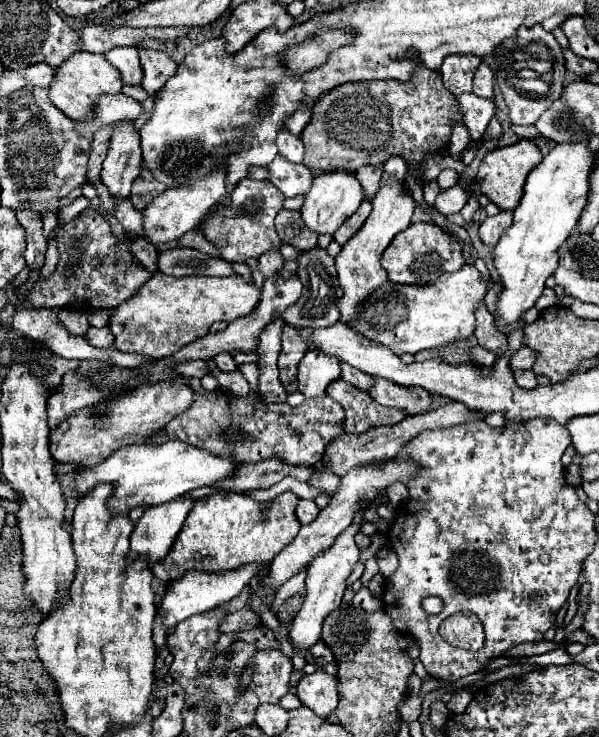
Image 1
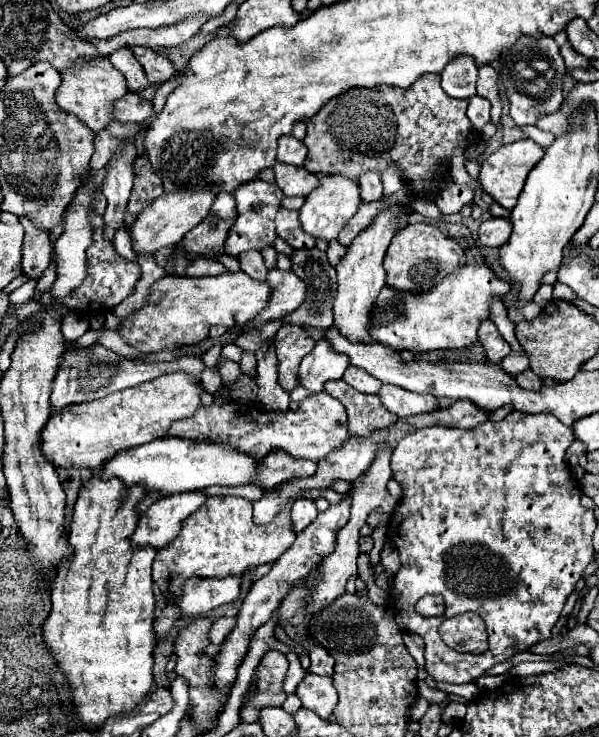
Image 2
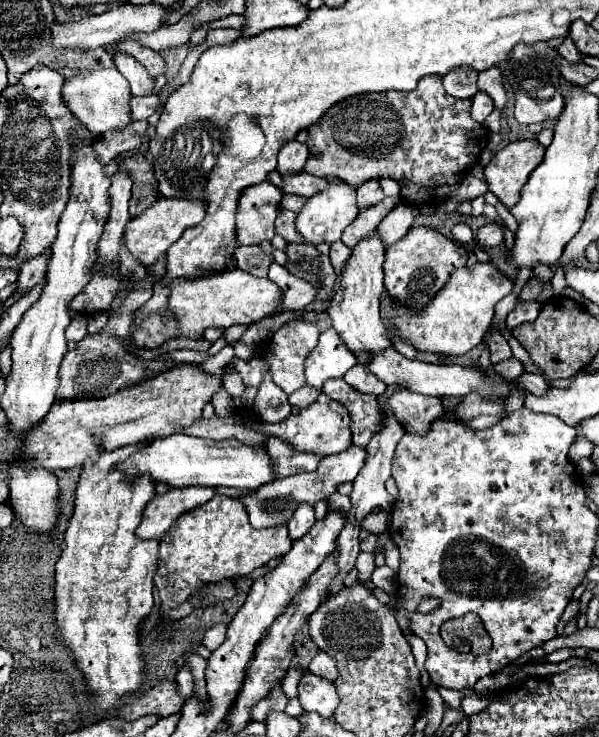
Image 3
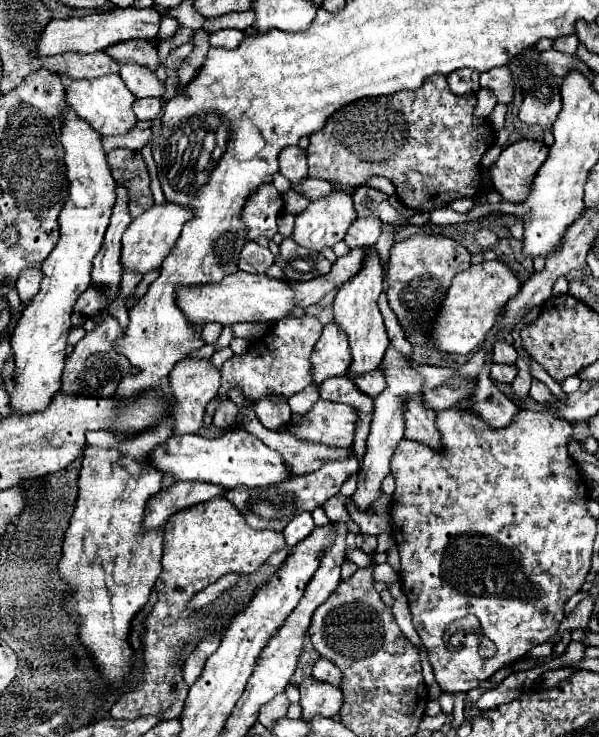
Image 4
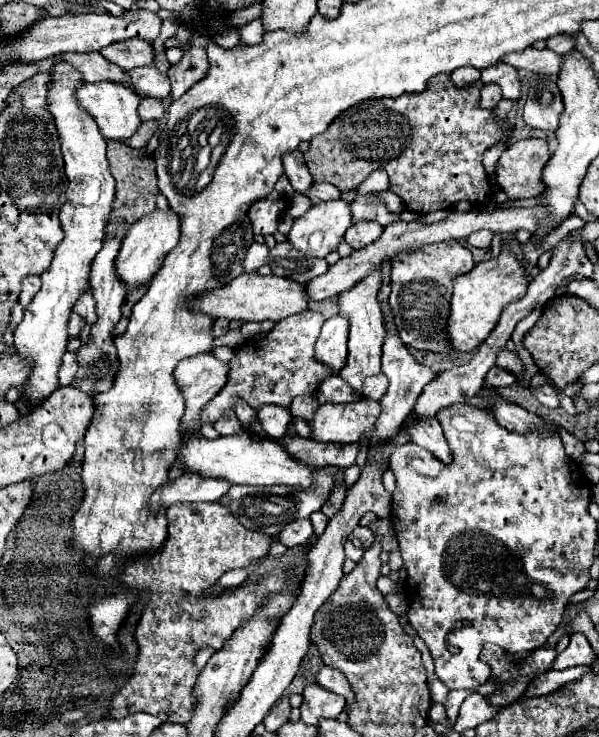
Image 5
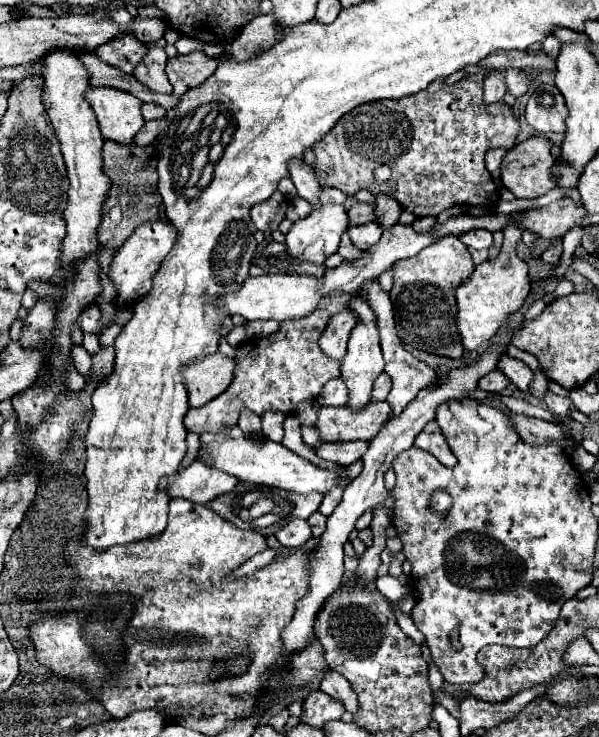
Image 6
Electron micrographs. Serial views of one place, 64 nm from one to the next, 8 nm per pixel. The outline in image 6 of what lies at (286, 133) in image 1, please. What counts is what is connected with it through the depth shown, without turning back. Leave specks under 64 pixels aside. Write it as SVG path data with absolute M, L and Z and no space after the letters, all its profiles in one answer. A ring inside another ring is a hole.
M292 158L292 162L288 162L288 172L290 172L290 180L294 182L298 194L308 200L312 204L312 208L318 208L318 194L320 194L320 184L312 172L312 168L308 164L304 164L302 158Z

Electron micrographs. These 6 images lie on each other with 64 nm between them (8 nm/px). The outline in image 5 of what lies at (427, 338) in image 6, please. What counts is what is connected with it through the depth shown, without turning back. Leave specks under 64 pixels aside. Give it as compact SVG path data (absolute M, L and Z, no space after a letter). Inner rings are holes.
M456 240L428 244L420 250L412 250L412 254L396 254L396 258L392 258L390 308L394 312L400 338L406 342L406 346L432 352L450 352L446 340L446 320L452 284L456 276L472 270L472 266L474 260L470 250Z

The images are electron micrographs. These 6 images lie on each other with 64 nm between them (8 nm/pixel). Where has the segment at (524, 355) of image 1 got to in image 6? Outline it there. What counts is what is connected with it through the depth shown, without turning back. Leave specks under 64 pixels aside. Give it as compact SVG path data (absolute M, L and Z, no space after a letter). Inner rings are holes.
M494 368L490 374L486 374L482 380L480 380L480 390L486 390L486 392L502 392L506 386L508 386L508 378L504 378L504 374L500 374L498 368Z

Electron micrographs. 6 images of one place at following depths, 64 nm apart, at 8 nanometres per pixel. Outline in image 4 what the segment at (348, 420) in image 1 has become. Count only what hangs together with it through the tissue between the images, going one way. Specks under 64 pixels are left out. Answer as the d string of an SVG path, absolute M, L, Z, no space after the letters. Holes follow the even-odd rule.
M346 376L340 378L328 378L320 384L320 396L330 402L342 402L358 410L358 422L356 422L356 434L354 434L354 454L362 460L366 452L366 438L370 434L370 422L372 422L372 398L368 394L362 394Z

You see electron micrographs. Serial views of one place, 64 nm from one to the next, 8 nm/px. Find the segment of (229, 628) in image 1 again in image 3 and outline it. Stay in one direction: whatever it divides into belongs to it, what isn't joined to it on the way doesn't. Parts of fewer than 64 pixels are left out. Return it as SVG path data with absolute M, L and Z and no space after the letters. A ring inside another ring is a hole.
M220 622L220 624L214 624L212 628L208 628L208 630L206 630L202 644L204 644L208 650L216 650L216 648L218 648L218 646L224 642L226 628L228 628L228 624L224 624L224 622Z

